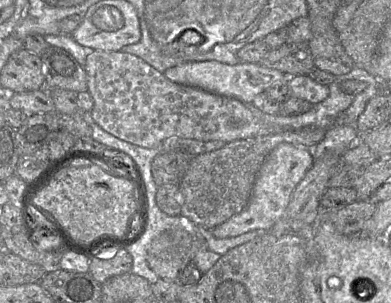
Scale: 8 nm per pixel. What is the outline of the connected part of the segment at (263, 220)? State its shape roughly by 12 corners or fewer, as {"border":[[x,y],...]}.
{"border":[[281,143],[261,165],[246,207],[211,230],[219,239],[269,231],[313,165]]}

